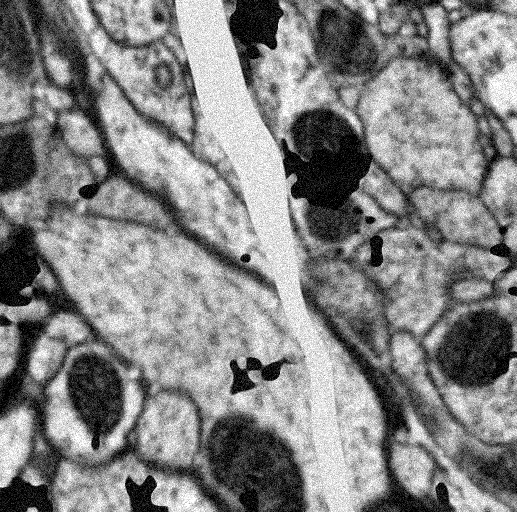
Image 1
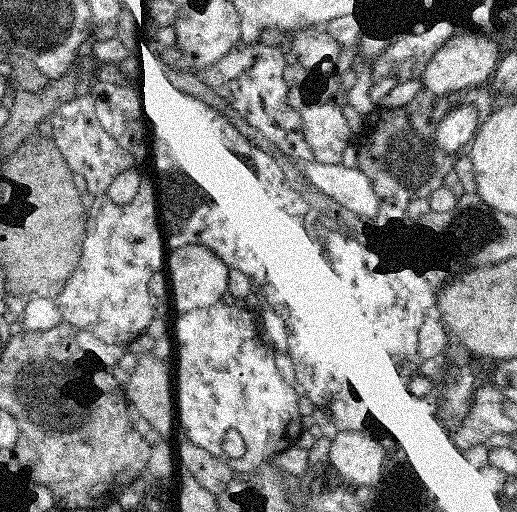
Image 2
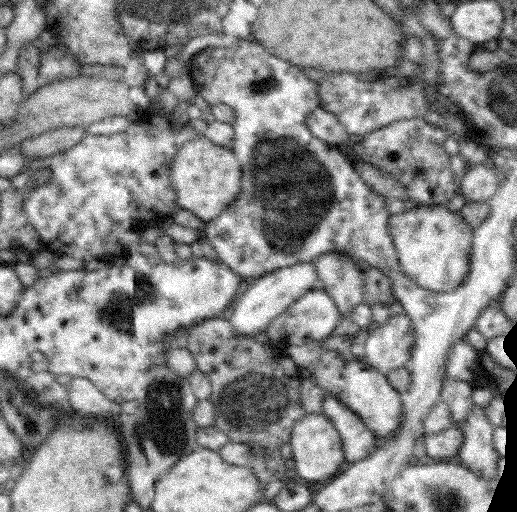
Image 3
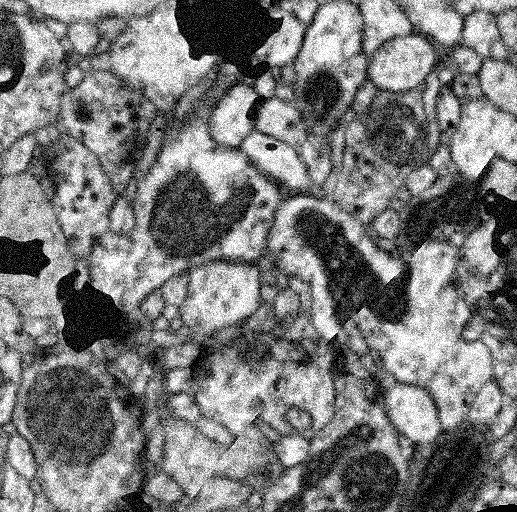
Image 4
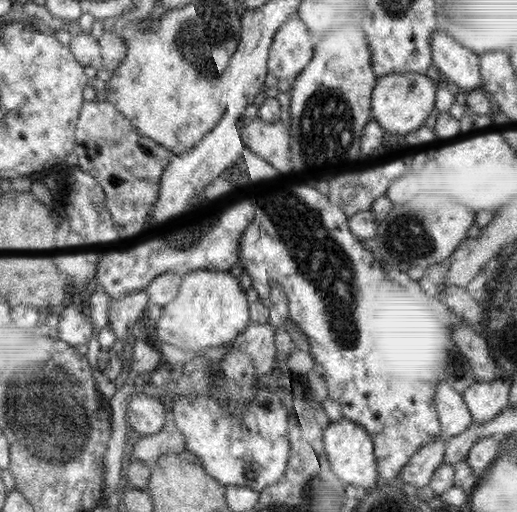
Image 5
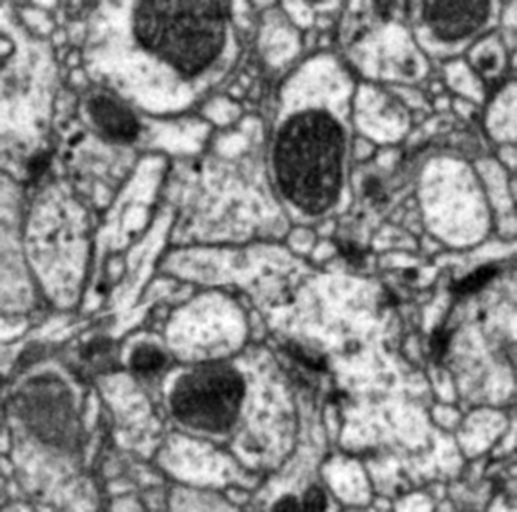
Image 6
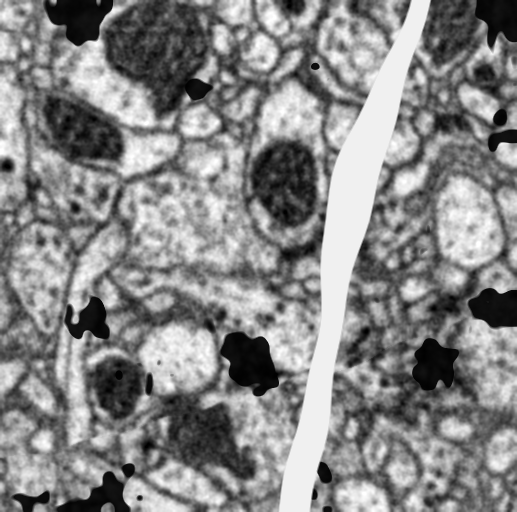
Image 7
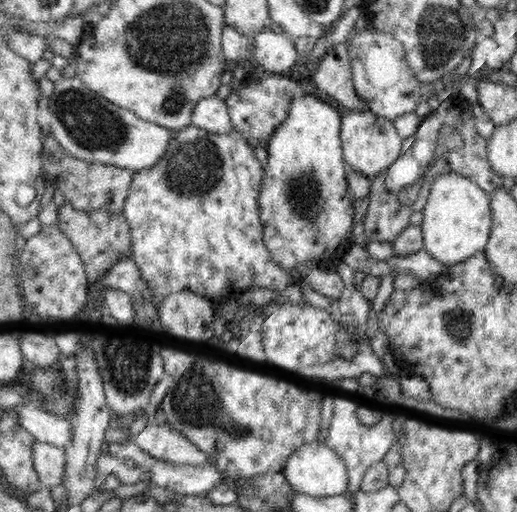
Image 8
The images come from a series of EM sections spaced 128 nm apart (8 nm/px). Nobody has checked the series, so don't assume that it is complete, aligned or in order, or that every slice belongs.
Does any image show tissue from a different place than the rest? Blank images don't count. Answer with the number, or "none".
1

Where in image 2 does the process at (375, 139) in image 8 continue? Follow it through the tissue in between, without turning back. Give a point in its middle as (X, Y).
(464, 59)

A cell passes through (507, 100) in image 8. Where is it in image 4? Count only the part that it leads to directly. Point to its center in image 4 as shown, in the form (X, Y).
(425, 7)

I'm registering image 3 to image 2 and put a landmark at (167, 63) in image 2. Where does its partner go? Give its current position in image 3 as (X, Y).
(418, 212)

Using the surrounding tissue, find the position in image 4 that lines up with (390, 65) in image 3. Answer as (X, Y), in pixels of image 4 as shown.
(36, 174)

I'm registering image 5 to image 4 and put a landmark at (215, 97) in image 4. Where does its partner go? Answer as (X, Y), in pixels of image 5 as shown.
(231, 143)

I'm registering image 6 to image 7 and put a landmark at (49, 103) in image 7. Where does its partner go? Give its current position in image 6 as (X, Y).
(71, 82)

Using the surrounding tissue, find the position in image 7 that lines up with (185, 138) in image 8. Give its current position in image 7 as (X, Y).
(167, 142)

